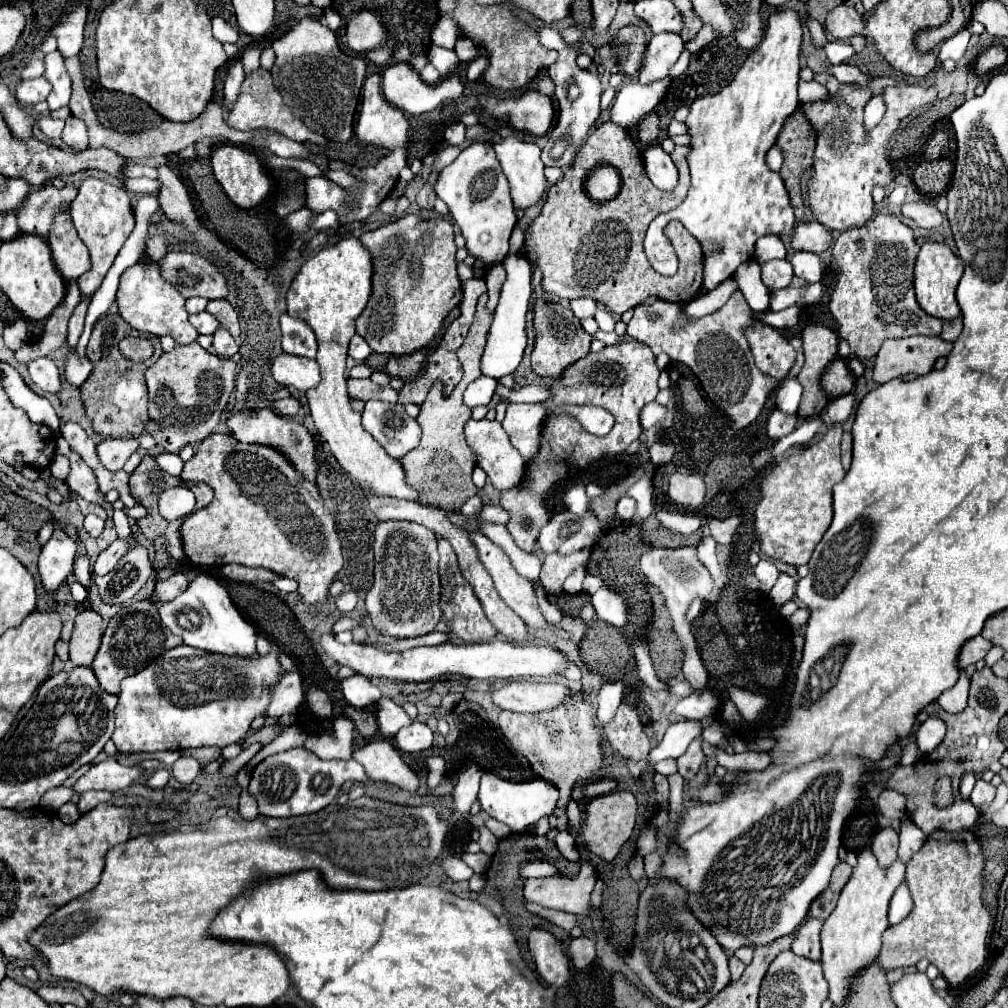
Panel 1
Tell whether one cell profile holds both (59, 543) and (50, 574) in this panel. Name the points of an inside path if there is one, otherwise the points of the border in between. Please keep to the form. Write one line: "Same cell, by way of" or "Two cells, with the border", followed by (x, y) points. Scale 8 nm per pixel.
Same cell, by way of (48, 572)

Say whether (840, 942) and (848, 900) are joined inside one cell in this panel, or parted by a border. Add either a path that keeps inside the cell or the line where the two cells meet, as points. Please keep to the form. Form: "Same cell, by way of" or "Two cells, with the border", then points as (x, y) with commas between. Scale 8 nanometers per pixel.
Same cell, by way of (840, 920)

